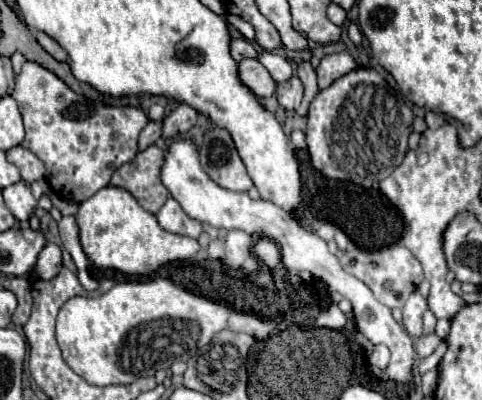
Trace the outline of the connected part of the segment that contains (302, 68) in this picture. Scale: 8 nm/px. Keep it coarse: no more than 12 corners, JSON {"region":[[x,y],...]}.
{"region":[[310,61],[298,65],[298,77],[306,87],[298,115],[308,113],[308,105],[318,93],[316,71]]}

